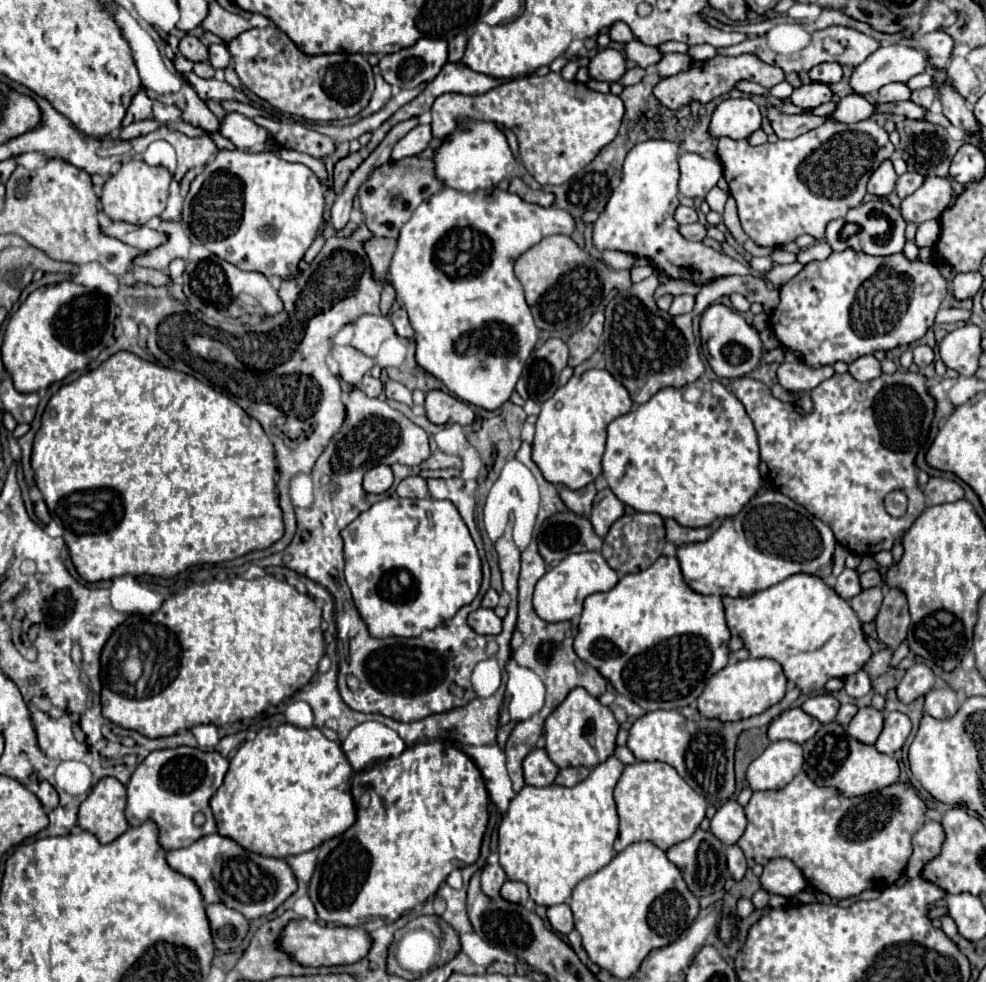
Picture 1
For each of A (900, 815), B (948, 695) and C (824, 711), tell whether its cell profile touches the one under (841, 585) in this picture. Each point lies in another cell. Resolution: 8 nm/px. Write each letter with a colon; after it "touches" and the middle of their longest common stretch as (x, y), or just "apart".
A: apart
B: apart
C: apart

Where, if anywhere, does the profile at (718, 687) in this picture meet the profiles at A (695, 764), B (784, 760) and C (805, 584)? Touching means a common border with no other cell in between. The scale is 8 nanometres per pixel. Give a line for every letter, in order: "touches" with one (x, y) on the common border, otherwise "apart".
A: touches (747, 717)
B: apart
C: touches (777, 662)

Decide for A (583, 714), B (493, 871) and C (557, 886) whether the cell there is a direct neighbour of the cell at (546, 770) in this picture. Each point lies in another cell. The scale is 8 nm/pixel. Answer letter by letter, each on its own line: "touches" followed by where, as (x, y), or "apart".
A: touches (550, 757)
B: apart
C: touches (539, 786)

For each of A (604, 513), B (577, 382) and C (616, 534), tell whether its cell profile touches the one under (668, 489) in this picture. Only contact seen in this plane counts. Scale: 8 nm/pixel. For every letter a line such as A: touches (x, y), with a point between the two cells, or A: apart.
A: touches (614, 494)
B: touches (606, 438)
C: touches (651, 512)

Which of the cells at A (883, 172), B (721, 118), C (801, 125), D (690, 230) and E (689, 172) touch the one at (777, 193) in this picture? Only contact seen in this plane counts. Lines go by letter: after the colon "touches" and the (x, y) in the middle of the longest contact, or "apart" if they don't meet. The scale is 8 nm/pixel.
A: touches (873, 171)
B: touches (732, 139)
C: touches (804, 133)
D: apart
E: touches (721, 165)

